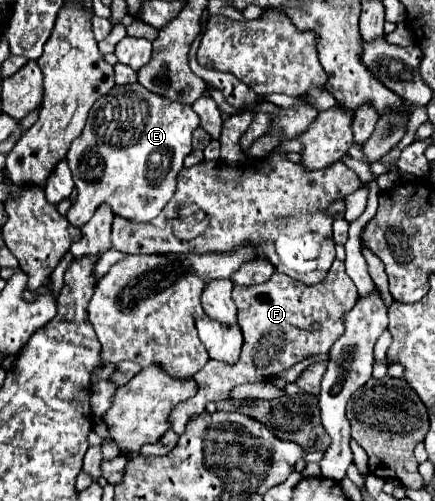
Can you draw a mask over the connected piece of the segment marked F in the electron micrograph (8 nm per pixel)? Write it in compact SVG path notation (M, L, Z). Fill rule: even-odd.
M336 259L332 269L328 271L328 277L318 285L310 287L296 279L290 279L288 275L274 273L266 283L254 287L234 285L232 299L238 307L238 325L244 333L242 355L234 365L208 361L198 371L198 375L194 375L198 383L198 393L186 403L174 407L174 411L170 413L170 427L178 435L184 433L184 427L190 417L204 411L208 401L228 399L228 393L234 385L272 379L272 375L290 369L306 357L326 353L332 343L342 335L342 317L354 307L358 291L352 279L346 275L344 263Z

